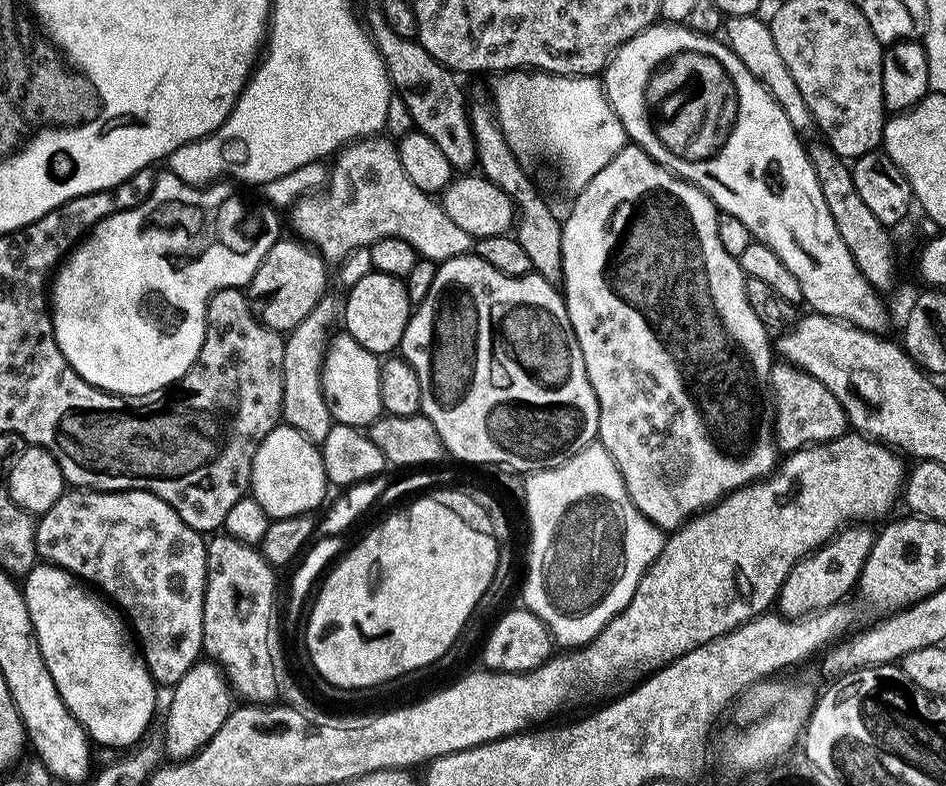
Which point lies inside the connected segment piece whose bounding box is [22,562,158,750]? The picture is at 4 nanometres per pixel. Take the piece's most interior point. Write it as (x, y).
(98, 671)

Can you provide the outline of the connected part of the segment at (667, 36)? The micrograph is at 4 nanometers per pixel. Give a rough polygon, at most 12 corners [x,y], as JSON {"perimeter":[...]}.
{"perimeter":[[676,22],[602,73],[627,139],[804,304],[887,333],[787,114]]}

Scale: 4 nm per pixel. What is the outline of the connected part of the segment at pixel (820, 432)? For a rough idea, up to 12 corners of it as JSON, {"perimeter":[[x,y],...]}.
{"perimeter":[[773,363],[776,447],[791,454],[849,431],[838,398]]}

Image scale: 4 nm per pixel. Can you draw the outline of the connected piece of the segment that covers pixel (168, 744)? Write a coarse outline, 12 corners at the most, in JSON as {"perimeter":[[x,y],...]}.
{"perimeter":[[196,663],[171,692],[164,750],[186,760],[232,713],[219,664]]}

